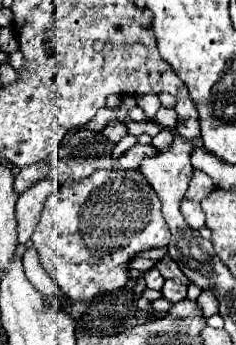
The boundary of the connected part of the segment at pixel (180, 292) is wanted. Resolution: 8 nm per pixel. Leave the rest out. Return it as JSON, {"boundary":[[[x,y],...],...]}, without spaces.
{"boundary":[[[166,281],[164,287],[162,287],[162,293],[164,293],[164,299],[172,301],[172,303],[178,303],[186,297],[186,291],[188,291],[188,285],[182,285],[182,283],[174,283],[174,281]]]}

